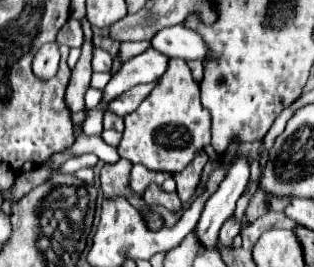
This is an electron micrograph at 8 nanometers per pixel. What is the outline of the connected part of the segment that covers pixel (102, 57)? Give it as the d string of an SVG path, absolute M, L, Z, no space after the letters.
M95 49L93 51L93 71L111 71L113 57L107 51Z

